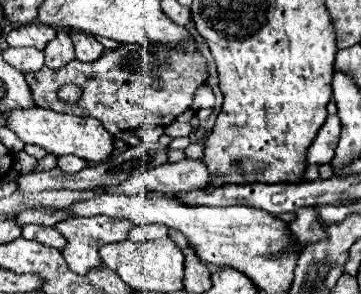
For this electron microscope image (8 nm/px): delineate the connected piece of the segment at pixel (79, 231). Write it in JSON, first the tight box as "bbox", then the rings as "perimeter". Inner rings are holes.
{"bbox":[54,216,132,272],"perimeter":[[[92,216],[92,218],[68,218],[62,220],[54,226],[64,238],[66,238],[66,248],[62,250],[62,256],[68,264],[70,270],[74,272],[88,272],[90,268],[100,266],[100,256],[98,256],[98,248],[102,244],[110,244],[110,242],[122,242],[126,240],[132,224],[128,220],[116,220],[116,218],[108,218],[108,216]]]}

